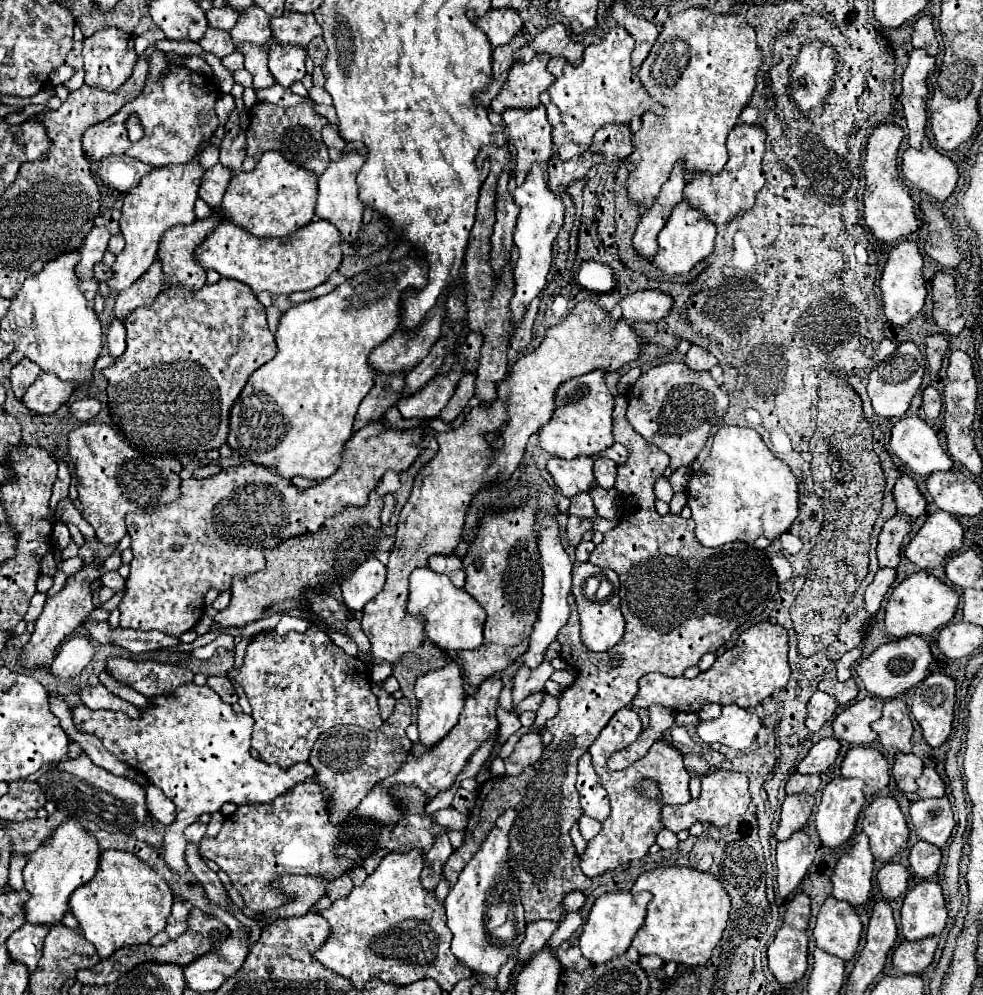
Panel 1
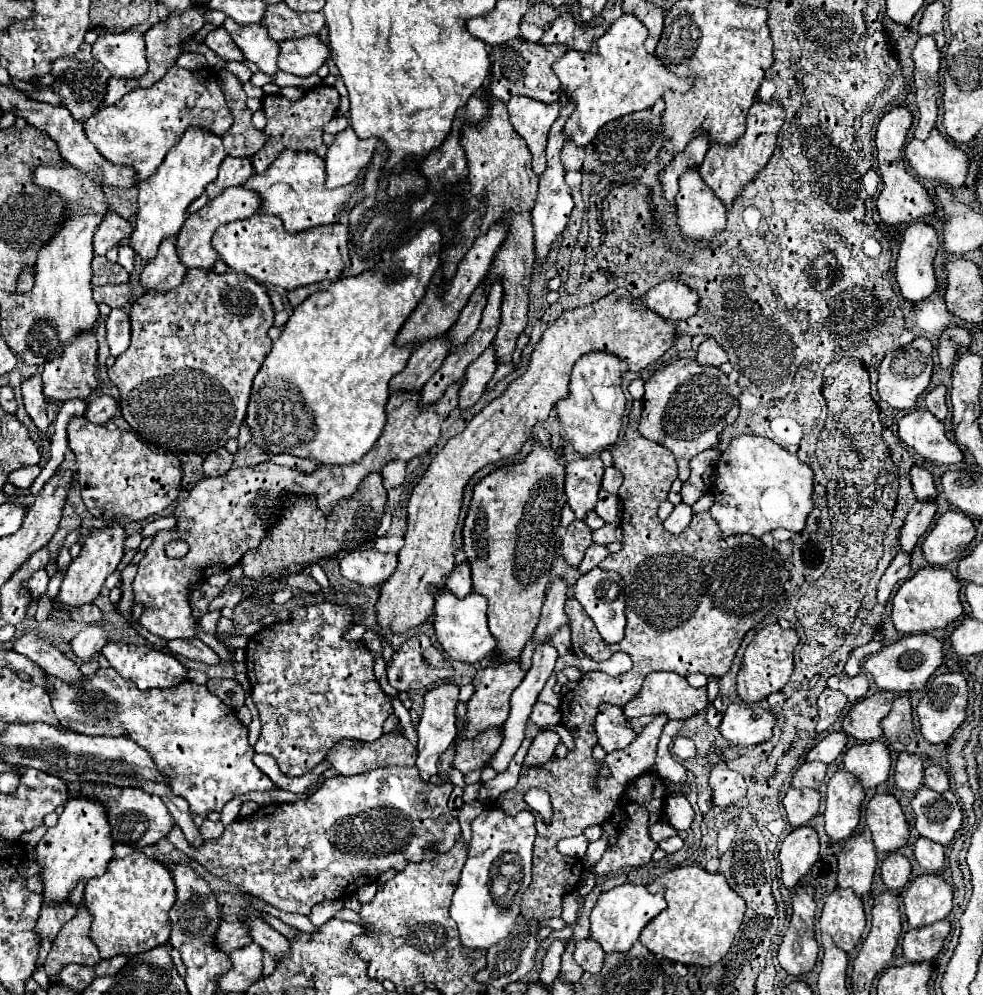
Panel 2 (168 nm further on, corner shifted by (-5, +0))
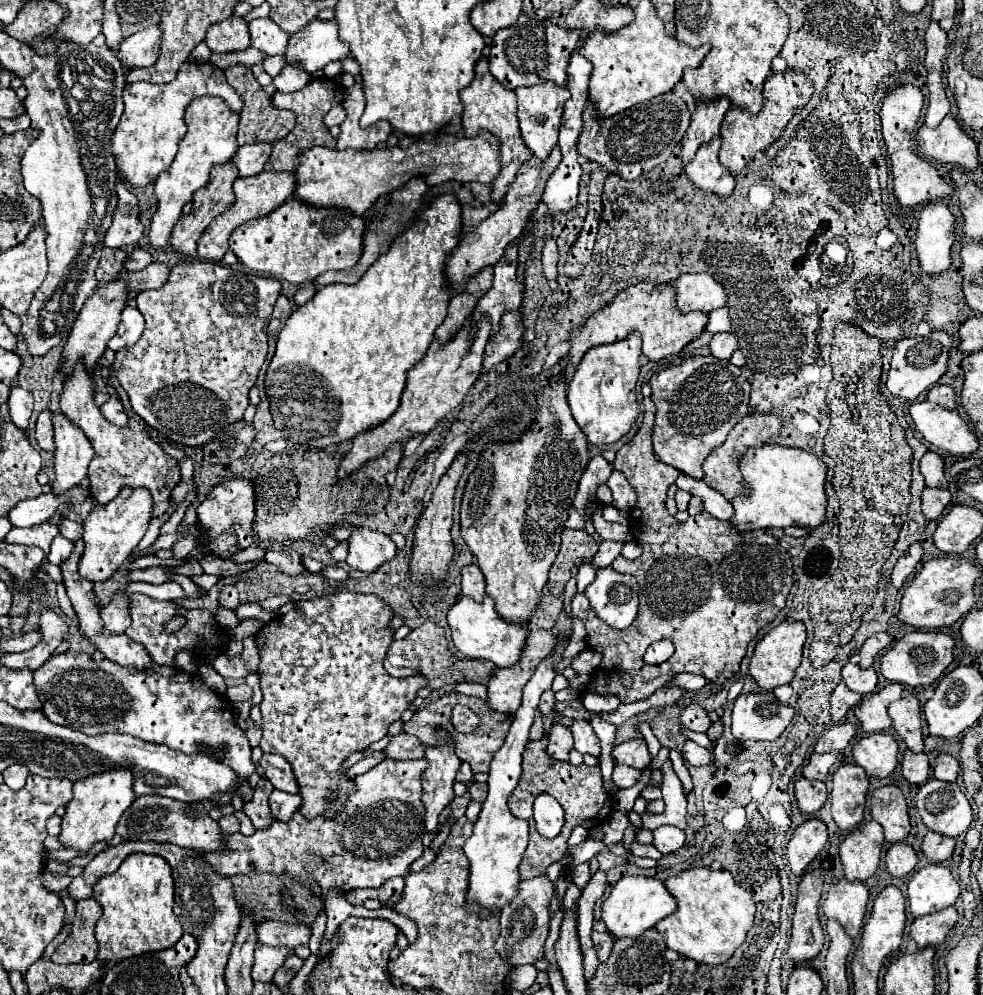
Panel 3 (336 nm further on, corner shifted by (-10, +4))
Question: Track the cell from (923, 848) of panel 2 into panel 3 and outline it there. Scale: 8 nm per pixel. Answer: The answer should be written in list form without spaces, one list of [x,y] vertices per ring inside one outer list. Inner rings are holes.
[[[928,832],[924,836],[922,852],[930,862],[934,862],[934,864],[944,862],[946,858],[950,858],[952,850],[954,850],[954,838],[948,838],[948,836],[942,836],[936,832]]]

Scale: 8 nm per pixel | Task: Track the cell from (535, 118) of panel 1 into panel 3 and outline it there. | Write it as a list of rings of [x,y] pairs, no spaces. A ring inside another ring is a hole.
[[[544,82],[536,86],[516,88],[516,96],[518,96],[518,122],[520,122],[524,144],[534,152],[536,158],[544,160],[550,156],[552,148],[558,142],[558,126],[562,118],[562,108],[564,108],[564,102],[570,98],[570,92],[564,86]]]

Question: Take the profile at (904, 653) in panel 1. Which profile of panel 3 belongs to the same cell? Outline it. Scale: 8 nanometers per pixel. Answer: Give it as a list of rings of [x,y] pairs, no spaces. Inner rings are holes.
[[[910,632],[900,642],[896,642],[886,654],[880,658],[880,674],[890,680],[904,686],[926,686],[932,684],[938,676],[944,674],[944,670],[952,662],[952,646],[954,640],[948,634],[942,632]]]

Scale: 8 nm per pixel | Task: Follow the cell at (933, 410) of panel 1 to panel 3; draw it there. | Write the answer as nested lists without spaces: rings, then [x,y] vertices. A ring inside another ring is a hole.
[[[934,386],[926,398],[934,404],[940,404],[942,408],[948,408],[948,410],[956,410],[956,394],[954,394],[954,388],[952,386]]]

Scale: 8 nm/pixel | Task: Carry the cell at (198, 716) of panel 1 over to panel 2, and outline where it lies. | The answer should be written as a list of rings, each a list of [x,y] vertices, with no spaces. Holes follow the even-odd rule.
[[[111,666],[107,670],[97,670],[95,674],[83,676],[81,686],[71,686],[59,678],[47,674],[47,682],[53,690],[49,690],[53,712],[59,724],[67,730],[87,734],[87,736],[127,736],[133,738],[141,748],[149,750],[153,758],[157,758],[157,766],[161,770],[173,770],[173,794],[185,798],[193,810],[193,814],[221,812],[223,806],[239,794],[251,790],[273,790],[273,782],[253,764],[253,748],[247,742],[247,730],[237,720],[235,712],[223,704],[215,694],[207,690],[207,686],[199,686],[191,680],[185,680],[171,688],[153,688],[141,692],[133,682],[119,676]]]

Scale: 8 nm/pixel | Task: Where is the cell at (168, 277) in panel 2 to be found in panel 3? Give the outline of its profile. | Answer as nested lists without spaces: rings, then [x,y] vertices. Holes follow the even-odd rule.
[[[226,162],[224,166],[216,166],[210,174],[210,182],[206,186],[202,186],[202,190],[198,190],[194,194],[194,200],[192,200],[192,212],[190,214],[182,214],[178,218],[178,222],[174,224],[174,230],[172,230],[172,238],[170,238],[170,246],[176,254],[180,256],[190,256],[194,258],[196,256],[196,240],[200,238],[200,234],[206,230],[206,226],[212,222],[214,216],[218,216],[220,212],[224,212],[230,202],[234,202],[234,194],[232,194],[232,182],[238,178],[236,174],[236,168]]]

